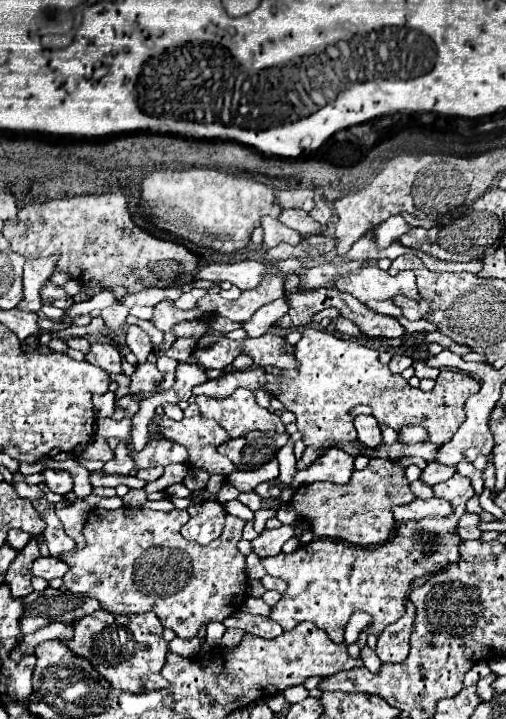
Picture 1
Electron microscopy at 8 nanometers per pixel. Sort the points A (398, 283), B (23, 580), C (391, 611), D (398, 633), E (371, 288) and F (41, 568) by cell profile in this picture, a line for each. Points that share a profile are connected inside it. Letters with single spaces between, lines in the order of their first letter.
A E
B
C
D
F

